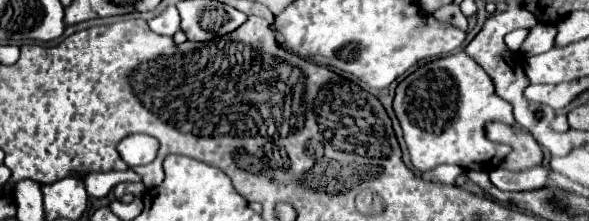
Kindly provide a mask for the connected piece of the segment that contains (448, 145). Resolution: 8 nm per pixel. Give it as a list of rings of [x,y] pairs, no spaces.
[[[464,52],[432,60],[406,76],[396,86],[392,106],[404,132],[410,162],[420,172],[438,164],[456,164],[464,170],[490,172],[512,152],[510,146],[490,142],[484,136],[486,122],[498,120],[516,124],[512,106],[494,94],[490,76],[484,74],[484,70],[480,70],[480,66]]]

